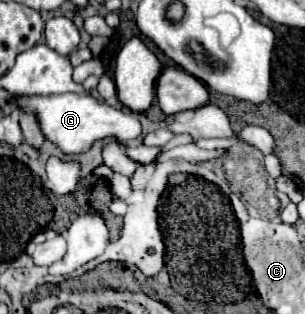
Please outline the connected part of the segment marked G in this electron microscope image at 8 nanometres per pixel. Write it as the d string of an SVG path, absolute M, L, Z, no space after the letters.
M88 94L22 96L18 106L24 112L36 114L44 136L50 138L68 156L76 156L78 152L88 150L92 142L96 142L104 136L114 136L118 142L122 142L126 138L140 138L142 136L142 126L134 116L128 116L122 110L112 108L108 104L100 104Z

